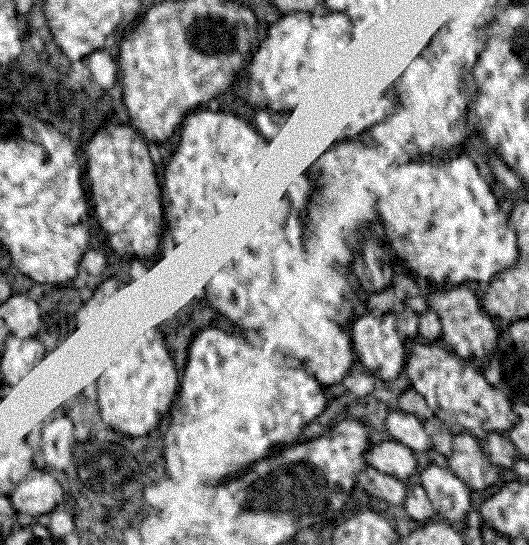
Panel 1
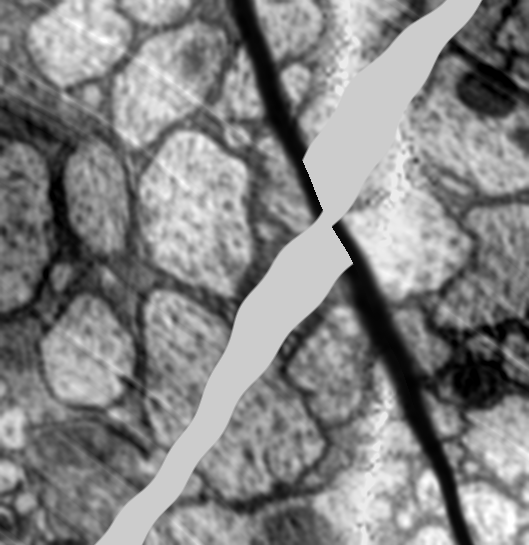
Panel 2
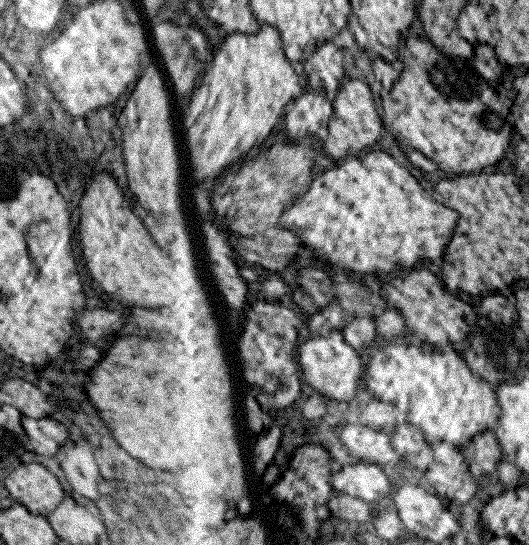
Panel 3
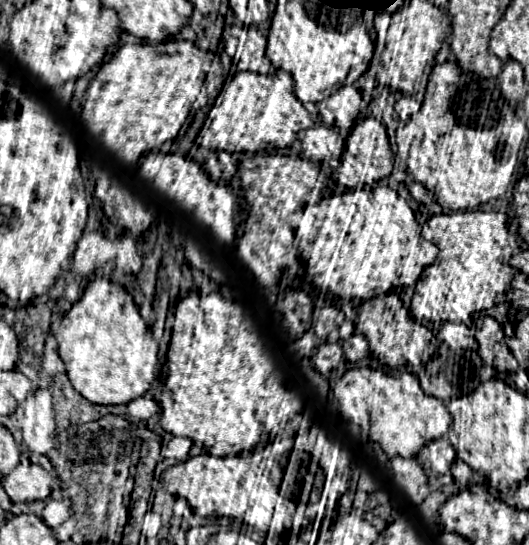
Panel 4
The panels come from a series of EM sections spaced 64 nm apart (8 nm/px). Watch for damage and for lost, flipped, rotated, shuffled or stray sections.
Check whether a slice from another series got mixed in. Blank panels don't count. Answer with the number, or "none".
none

